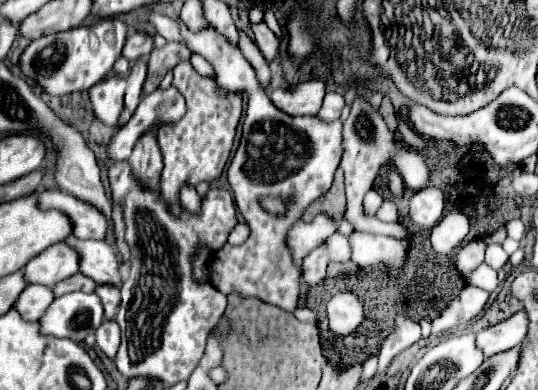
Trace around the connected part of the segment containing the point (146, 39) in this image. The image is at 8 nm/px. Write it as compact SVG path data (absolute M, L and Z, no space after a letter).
M134 32L126 40L122 56L128 58L128 60L136 60L140 56L150 56L152 48L154 48L154 38L150 34L146 34L146 32Z

